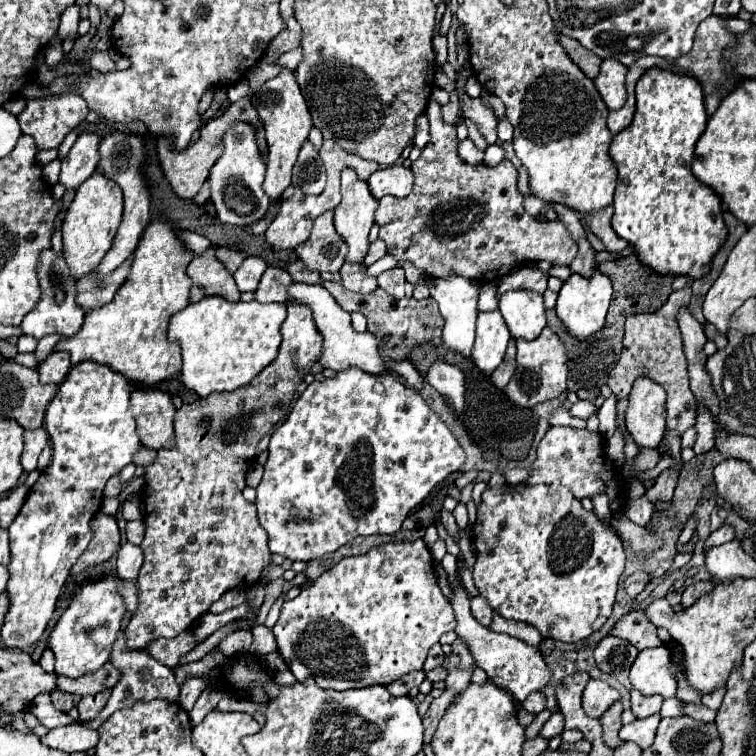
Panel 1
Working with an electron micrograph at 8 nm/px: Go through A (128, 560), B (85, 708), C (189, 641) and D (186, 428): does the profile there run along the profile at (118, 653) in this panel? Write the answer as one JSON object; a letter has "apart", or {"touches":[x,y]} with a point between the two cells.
{"A":"apart","B":{"touches":[103,708]},"C":{"touches":[157,660]},"D":{"touches":[129,645]}}

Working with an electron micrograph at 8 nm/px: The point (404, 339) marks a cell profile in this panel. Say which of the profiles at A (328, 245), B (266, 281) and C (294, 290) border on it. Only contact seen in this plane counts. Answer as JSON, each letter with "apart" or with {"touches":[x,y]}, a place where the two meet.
{"A":{"touches":[306,267]},"B":{"touches":[289,274]},"C":{"touches":[328,292]}}

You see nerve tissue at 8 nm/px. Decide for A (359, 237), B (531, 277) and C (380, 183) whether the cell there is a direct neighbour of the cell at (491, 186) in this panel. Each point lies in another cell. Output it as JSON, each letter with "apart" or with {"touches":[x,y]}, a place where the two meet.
{"A":{"touches":[375,210]},"B":{"touches":[510,271]},"C":{"touches":[408,193]}}

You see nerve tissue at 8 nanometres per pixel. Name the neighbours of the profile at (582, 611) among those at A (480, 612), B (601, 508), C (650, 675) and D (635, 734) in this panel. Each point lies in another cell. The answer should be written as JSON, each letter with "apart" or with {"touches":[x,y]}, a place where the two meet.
{"A":{"touches":[488,601]},"B":{"touches":[599,518]},"C":"apart","D":"apart"}

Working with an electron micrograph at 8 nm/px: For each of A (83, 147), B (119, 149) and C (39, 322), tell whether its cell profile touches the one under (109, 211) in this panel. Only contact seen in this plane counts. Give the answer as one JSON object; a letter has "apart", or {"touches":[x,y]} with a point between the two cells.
{"A":{"touches":[87,178]},"B":{"touches":[120,219]},"C":{"touches":[68,266]}}

